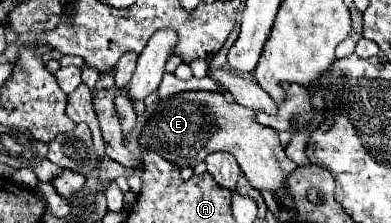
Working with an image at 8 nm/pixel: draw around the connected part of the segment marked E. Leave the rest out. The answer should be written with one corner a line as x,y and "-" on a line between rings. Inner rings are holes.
181,92
159,100
137,142
143,150
155,150
161,158
189,168
195,168
197,162
203,162
209,154
225,150
235,156
241,172
253,188
277,192
279,204
291,204
289,194
283,190
283,182
297,168
297,164
285,156
277,130
253,122
253,110
235,102
229,104
221,92

